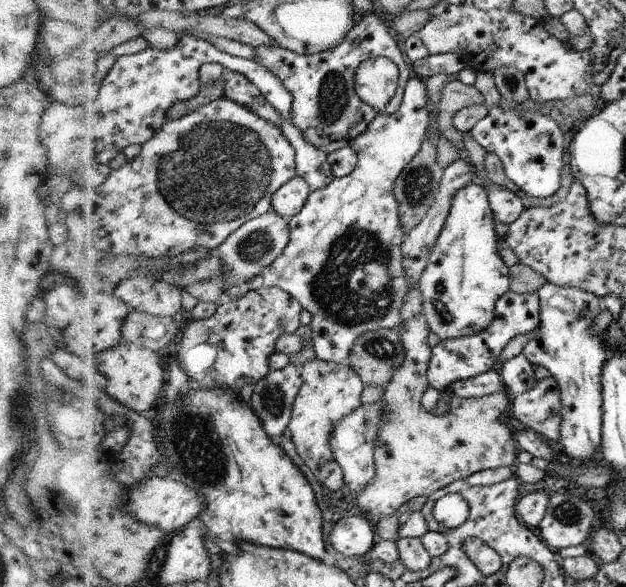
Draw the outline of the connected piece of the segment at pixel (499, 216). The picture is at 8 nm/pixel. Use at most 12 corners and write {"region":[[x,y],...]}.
{"region":[[491,183],[486,188],[495,220],[511,224],[526,209],[519,196]]}

